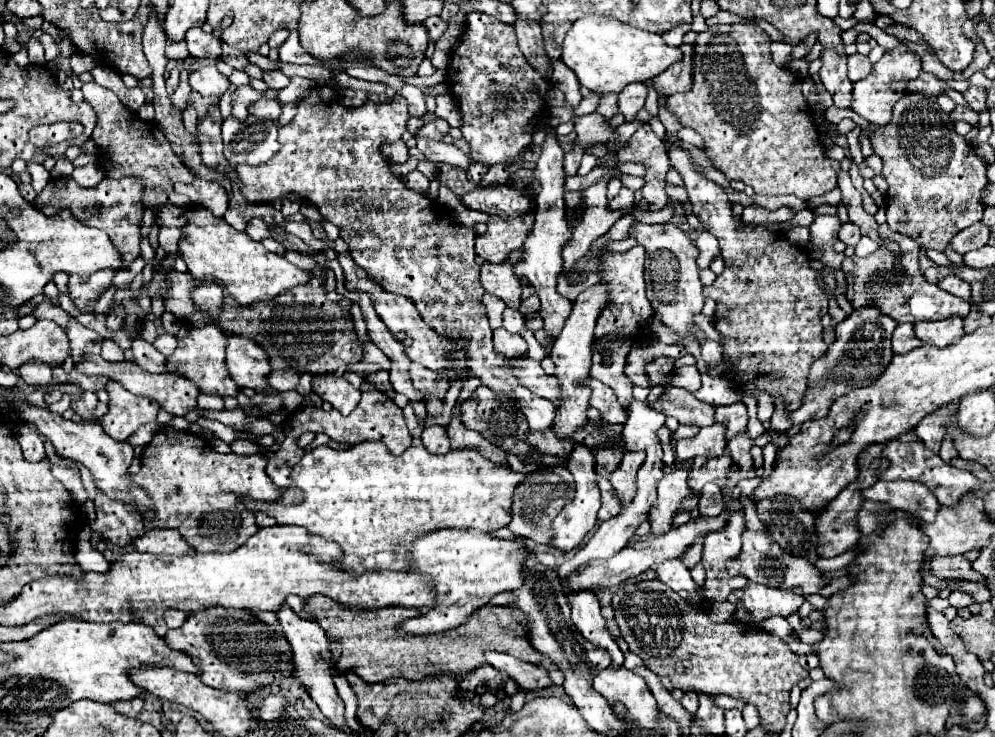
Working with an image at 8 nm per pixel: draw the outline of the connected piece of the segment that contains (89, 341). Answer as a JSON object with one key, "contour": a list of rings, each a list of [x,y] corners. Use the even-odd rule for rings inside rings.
{"contour":[[[70,316],[68,326],[66,326],[66,334],[68,334],[68,340],[70,340],[74,362],[82,360],[84,354],[100,354],[100,344],[102,344],[100,334],[82,326],[78,322],[78,318]]]}

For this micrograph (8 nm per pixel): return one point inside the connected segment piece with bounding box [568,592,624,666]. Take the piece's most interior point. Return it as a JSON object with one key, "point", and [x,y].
{"point":[586,615]}

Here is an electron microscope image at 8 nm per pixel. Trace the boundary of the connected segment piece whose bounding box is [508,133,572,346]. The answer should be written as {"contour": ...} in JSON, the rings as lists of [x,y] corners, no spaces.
{"contour":[[[551,133],[546,137],[546,142],[542,144],[542,154],[536,162],[536,166],[530,170],[524,170],[520,168],[518,172],[514,172],[510,178],[508,178],[508,184],[510,186],[524,186],[524,184],[530,184],[534,178],[538,178],[538,182],[542,184],[542,192],[534,198],[536,200],[536,222],[534,222],[534,228],[530,232],[530,236],[526,238],[522,250],[522,258],[520,262],[514,266],[514,274],[516,276],[526,276],[528,282],[536,288],[538,296],[540,296],[540,316],[544,318],[544,330],[546,330],[546,336],[548,340],[542,344],[542,346],[548,346],[550,340],[554,340],[554,336],[558,336],[562,324],[566,322],[570,310],[572,310],[572,302],[562,298],[558,292],[556,292],[556,280],[558,280],[558,274],[562,270],[562,242],[568,240],[568,236],[572,236],[572,230],[568,228],[566,224],[566,206],[564,206],[564,166],[562,166],[562,160],[564,160],[564,152],[558,144],[556,137]]]}

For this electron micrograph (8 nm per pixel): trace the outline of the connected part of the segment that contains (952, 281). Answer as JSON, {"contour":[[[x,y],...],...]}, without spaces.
{"contour":[[[946,276],[944,280],[938,282],[938,286],[940,286],[942,290],[954,294],[954,296],[960,296],[960,298],[964,298],[964,300],[970,300],[970,284],[964,282],[964,280],[960,280],[958,276]]]}

